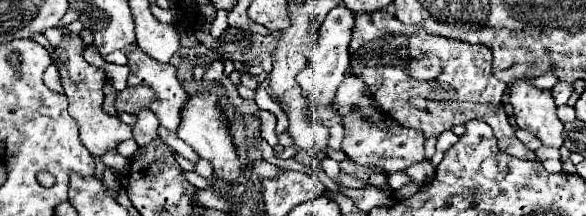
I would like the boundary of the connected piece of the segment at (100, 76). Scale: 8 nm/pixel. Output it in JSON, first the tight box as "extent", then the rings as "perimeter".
{"extent":[56,31,132,159],"perimeter":[[[64,31],[64,39],[56,47],[56,53],[58,53],[58,59],[62,63],[62,65],[58,65],[60,81],[62,81],[64,93],[68,95],[68,101],[70,101],[68,113],[78,123],[80,141],[90,151],[92,157],[102,159],[104,153],[116,151],[118,143],[122,143],[126,139],[132,139],[132,127],[122,123],[116,115],[110,115],[102,109],[102,101],[104,101],[102,87],[106,83],[106,75],[104,75],[102,69],[84,61],[84,57],[82,57],[82,39],[78,35],[72,35],[72,33]]]}

